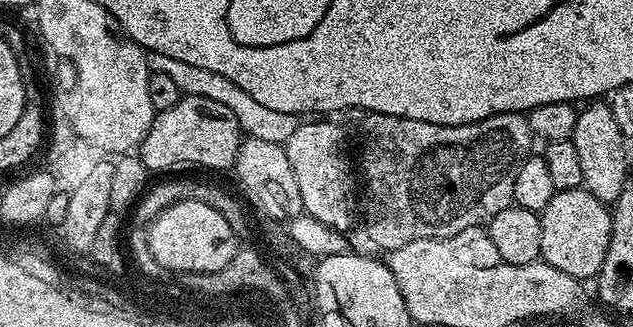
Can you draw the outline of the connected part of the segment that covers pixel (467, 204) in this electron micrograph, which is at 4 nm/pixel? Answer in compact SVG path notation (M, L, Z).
M367 113L366 118L362 122L362 174L360 170L360 178L366 181L366 191L361 191L360 194L360 222L363 222L366 225L366 234L379 246L383 252L389 252L392 250L399 250L404 248L404 244L412 244L412 240L428 240L429 238L451 238L456 236L460 232L464 232L468 228L473 226L485 227L495 216L500 212L504 212L504 208L508 208L514 202L514 185L516 184L516 172L520 172L520 164L524 164L526 158L531 157L532 150L530 150L530 145L536 142L536 139L533 134L530 132L530 125L526 119L526 114L493 114L488 116L484 120L479 122L473 122L472 124L460 124L459 126L441 126L440 124L428 124L424 120L408 120L404 116L388 116L387 114L371 114Z

